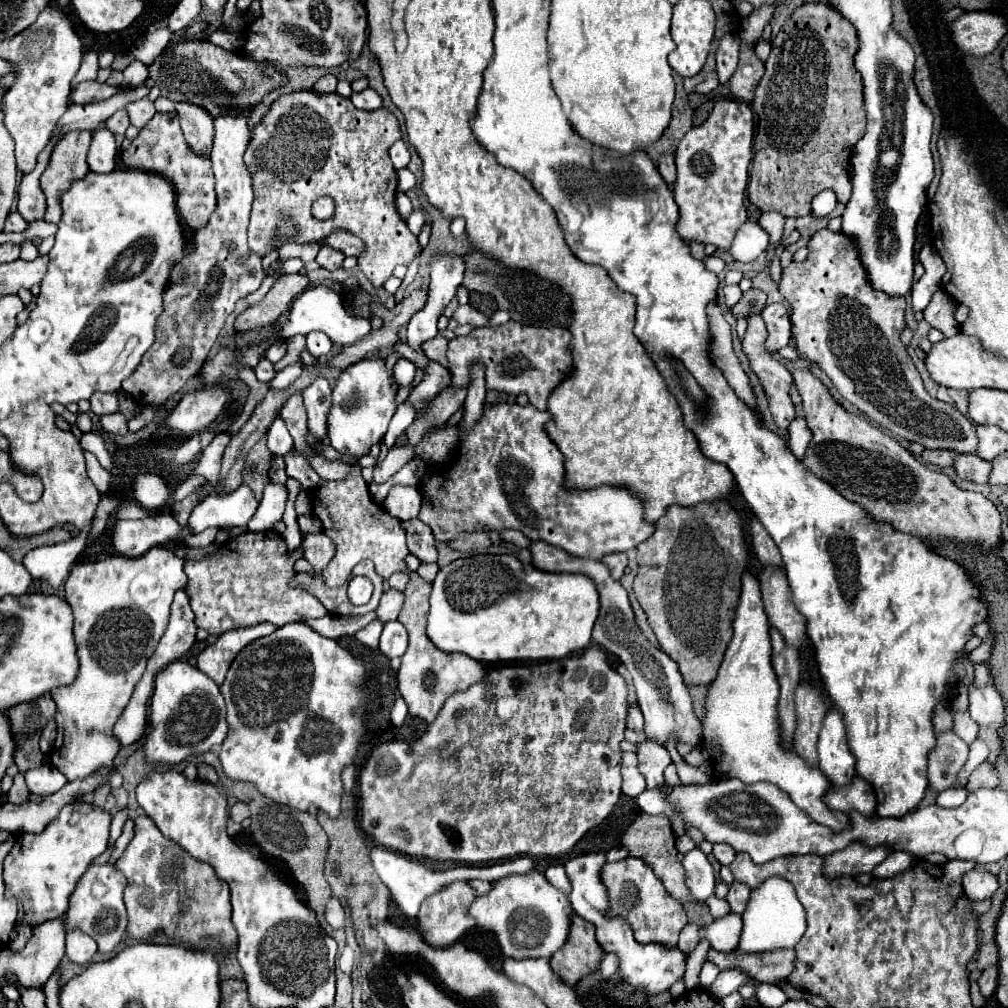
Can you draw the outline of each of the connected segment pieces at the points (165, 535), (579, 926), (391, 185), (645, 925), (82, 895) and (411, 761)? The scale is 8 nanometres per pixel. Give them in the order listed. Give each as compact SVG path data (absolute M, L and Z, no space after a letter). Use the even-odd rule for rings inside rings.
M172 515L148 517L140 521L118 521L112 529L112 545L120 555L140 557L148 549L170 541L172 537L188 537L190 529L180 529Z
M574 915L570 937L564 949L552 955L550 965L562 977L562 981L574 987L582 977L594 973L600 967L604 955L604 949L600 949L594 937L594 925Z
M312 89L282 95L282 99L270 107L264 121L252 129L252 139L244 155L254 183L254 205L248 229L250 249L260 257L266 257L286 243L278 233L282 215L290 215L292 221L298 223L300 243L318 243L334 229L348 229L364 241L364 253L358 257L360 271L372 281L372 285L382 287L396 265L408 265L420 251L418 237L408 231L394 203L398 179L396 169L388 157L388 149L400 137L402 133L396 117L382 107L380 111L360 111L350 99L344 99L338 93L318 95ZM322 195L330 195L336 201L336 215L332 215L328 221L316 221L310 215L310 205Z
M626 857L616 863L606 863L602 867L602 881L608 887L610 893L610 911L618 917L624 917L632 929L638 943L658 943L668 945L668 949L674 949L678 943L678 935L684 929L686 913L682 909L682 903L678 903L670 893L664 889L662 881L656 877L654 869L638 859L638 857Z
M104 863L104 865L88 867L88 871L84 873L84 877L78 881L74 889L70 909L68 909L66 929L80 927L84 933L88 933L98 943L100 953L114 951L114 947L124 939L126 923L128 923L124 901L122 901L124 887L126 887L126 877L116 873L114 865Z
M590 647L580 657L564 657L552 661L536 661L524 667L500 667L490 671L482 681L468 687L466 691L454 693L448 697L444 707L440 709L434 723L430 723L428 731L416 741L390 741L376 747L362 773L360 773L360 811L362 811L362 829L368 833L378 845L384 845L392 851L410 857L428 857L436 861L460 861L470 865L484 865L498 859L508 859L514 855L564 855L568 853L592 827L600 825L614 809L620 799L620 765L622 765L622 749L620 743L626 731L626 715L628 715L628 689L624 677L614 671L606 655ZM508 699L508 713L500 711L498 703ZM456 745L456 769L452 767L452 747Z

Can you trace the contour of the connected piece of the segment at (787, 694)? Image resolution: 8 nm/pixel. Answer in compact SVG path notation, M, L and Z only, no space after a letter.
M770 627L770 639L772 639L772 665L778 675L780 683L780 725L784 733L784 741L790 747L792 745L792 733L796 727L794 717L794 689L800 681L800 659L798 651L790 645L786 645L784 637L778 633L778 629Z

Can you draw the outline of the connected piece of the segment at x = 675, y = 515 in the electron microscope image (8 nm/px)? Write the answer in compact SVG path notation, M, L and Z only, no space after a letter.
M708 501L694 507L670 505L656 521L656 533L636 549L638 573L634 579L634 591L648 615L660 647L678 663L686 683L710 685L732 637L732 619L740 595L740 573L746 569L746 545L738 513L728 501Z

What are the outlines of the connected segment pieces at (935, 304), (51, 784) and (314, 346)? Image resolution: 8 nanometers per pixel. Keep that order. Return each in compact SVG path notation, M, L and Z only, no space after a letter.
M936 291L932 295L932 301L928 303L928 307L924 309L924 319L934 327L934 329L940 329L944 331L946 337L952 337L956 335L960 329L958 329L958 323L954 321L954 311L956 311L956 301L952 301L952 297L948 293L942 293L942 291Z
M48 765L30 769L30 771L26 771L24 777L26 777L28 791L32 795L42 795L42 797L58 791L66 783L66 777L58 769L48 767Z
M312 331L306 335L306 349L312 357L318 357L318 355L328 355L330 349L332 349L332 341L326 333L322 331Z

